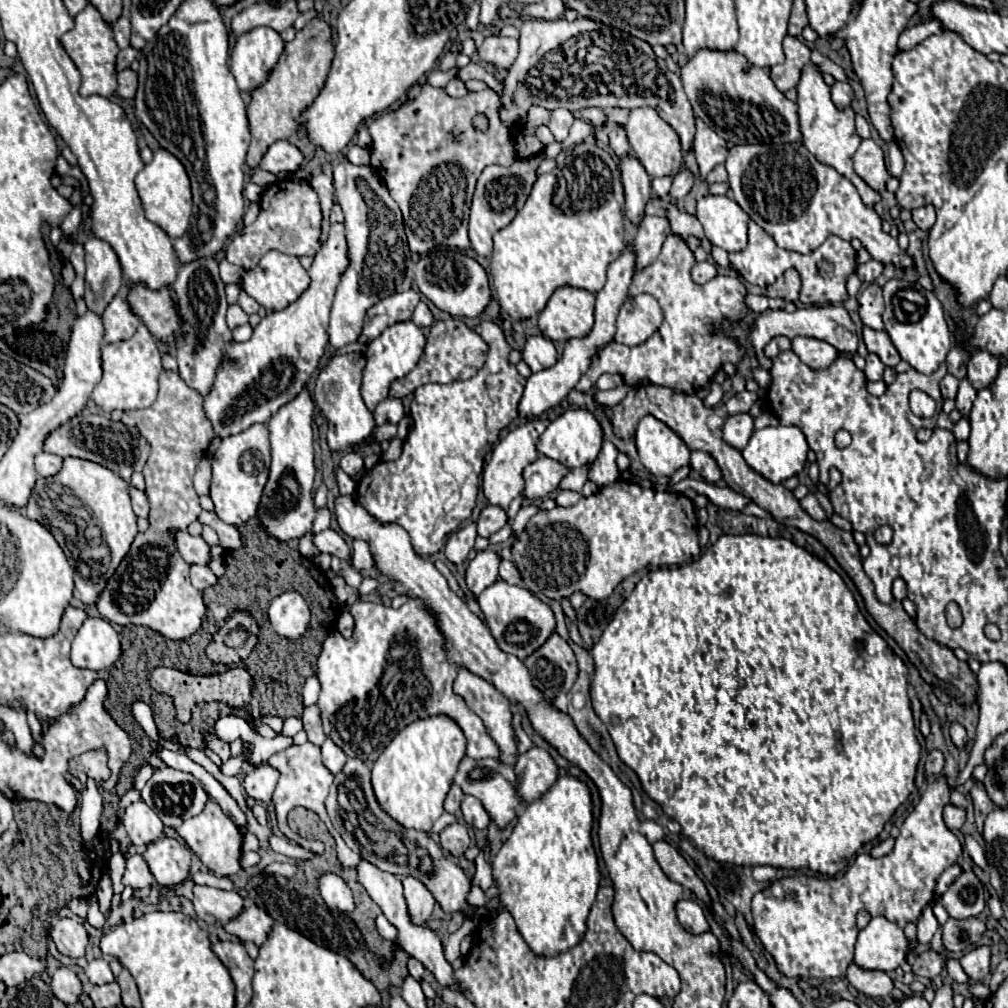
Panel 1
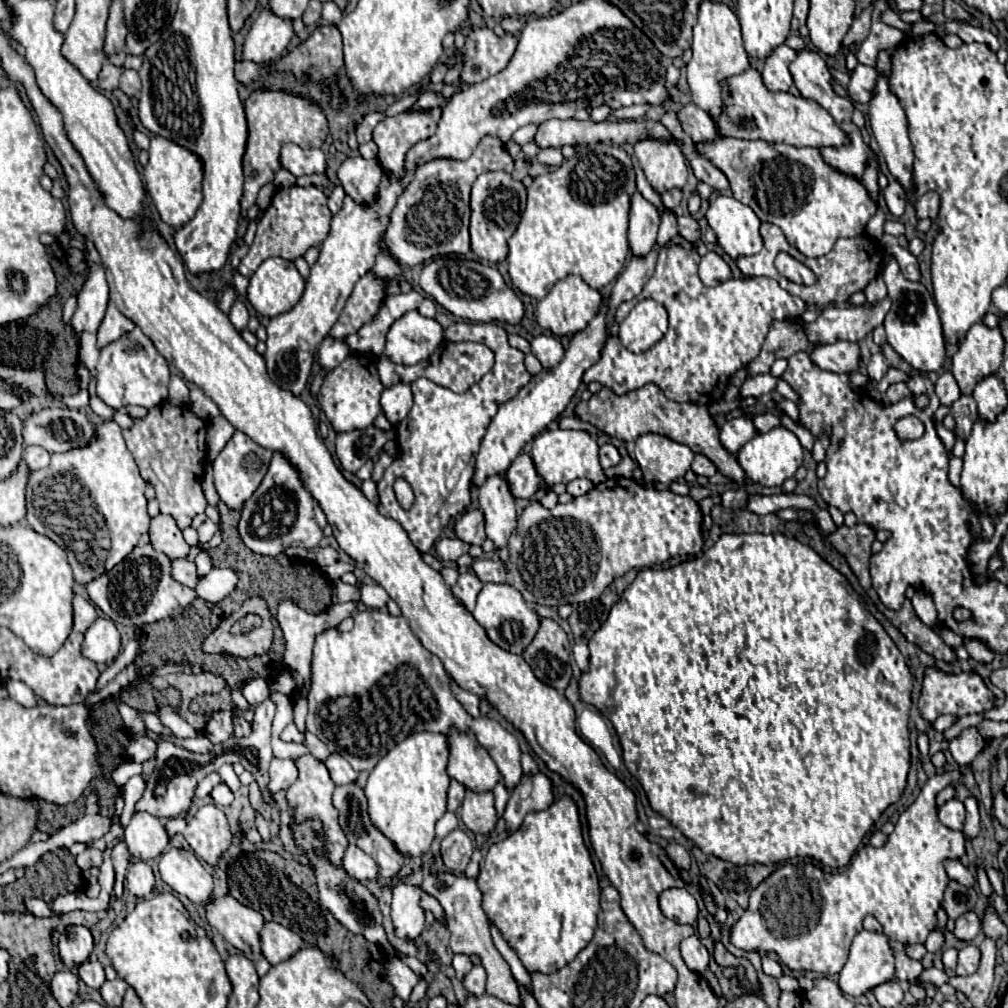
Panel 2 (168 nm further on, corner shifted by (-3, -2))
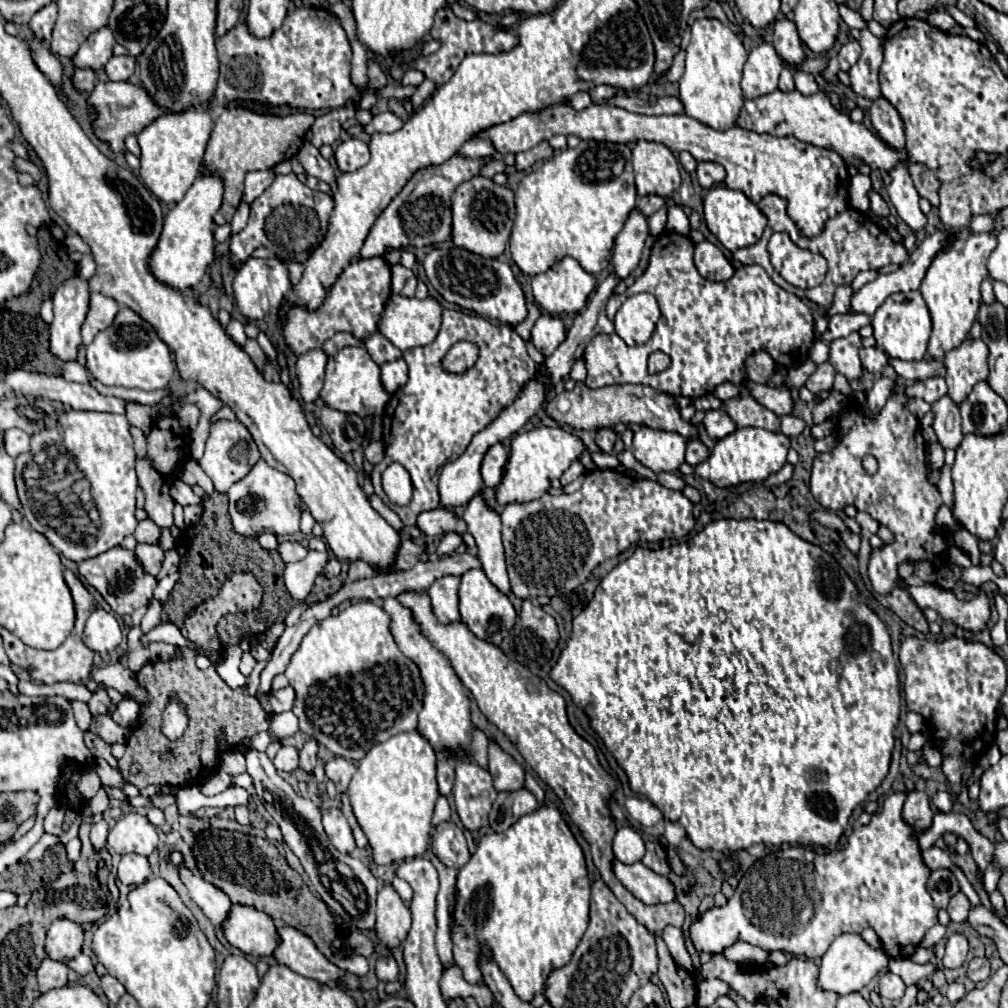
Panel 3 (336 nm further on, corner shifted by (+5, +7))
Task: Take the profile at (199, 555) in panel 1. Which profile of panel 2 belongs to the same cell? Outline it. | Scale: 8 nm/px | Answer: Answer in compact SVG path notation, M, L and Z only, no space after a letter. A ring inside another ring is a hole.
M159 515L151 519L149 537L151 537L153 549L165 553L169 559L187 557L189 553L189 545L185 543L181 529L177 529L177 523L169 515Z

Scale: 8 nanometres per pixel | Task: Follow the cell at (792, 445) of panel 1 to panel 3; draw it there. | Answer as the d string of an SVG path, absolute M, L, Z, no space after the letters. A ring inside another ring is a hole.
M737 428L733 434L721 438L715 444L711 456L703 464L695 466L694 472L711 480L719 488L729 488L739 482L761 482L769 474L783 468L789 448L791 442L783 432L769 432L763 428Z

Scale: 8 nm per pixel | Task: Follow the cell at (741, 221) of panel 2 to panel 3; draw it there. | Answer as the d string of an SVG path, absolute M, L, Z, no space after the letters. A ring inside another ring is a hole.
M713 186L707 196L705 196L705 222L707 228L717 236L717 240L727 248L727 250L737 250L743 246L753 246L765 226L767 226L767 218L763 216L763 212L739 190L729 190L725 186Z

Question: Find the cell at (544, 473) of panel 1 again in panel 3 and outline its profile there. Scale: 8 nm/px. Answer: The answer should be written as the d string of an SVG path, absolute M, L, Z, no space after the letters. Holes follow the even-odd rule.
M495 444L493 448L489 448L481 464L481 476L485 486L497 488L497 484L501 484L501 476L505 474L507 460L509 460L509 448L505 444Z

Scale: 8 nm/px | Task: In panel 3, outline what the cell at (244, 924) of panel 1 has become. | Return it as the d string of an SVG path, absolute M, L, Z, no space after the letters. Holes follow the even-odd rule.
M277 926L277 948L273 952L273 958L279 964L289 966L293 972L313 978L317 982L337 982L339 976L343 976L343 970L337 968L333 962L329 962L313 944L313 940L291 926Z

